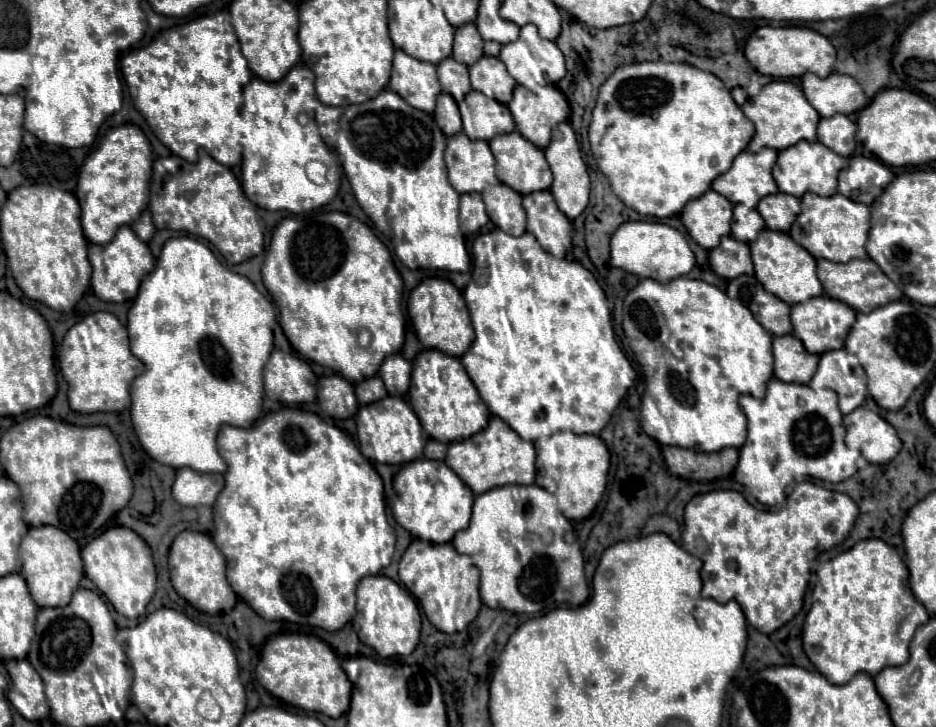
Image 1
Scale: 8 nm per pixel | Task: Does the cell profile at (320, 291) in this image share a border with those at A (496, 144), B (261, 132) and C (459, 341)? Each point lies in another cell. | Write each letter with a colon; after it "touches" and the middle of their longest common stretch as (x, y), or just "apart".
A: apart
B: touches (304, 212)
C: touches (405, 313)

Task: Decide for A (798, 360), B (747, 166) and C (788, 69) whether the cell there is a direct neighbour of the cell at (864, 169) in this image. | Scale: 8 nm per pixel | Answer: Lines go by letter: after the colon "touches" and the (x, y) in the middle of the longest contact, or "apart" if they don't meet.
A: apart
B: apart
C: apart

